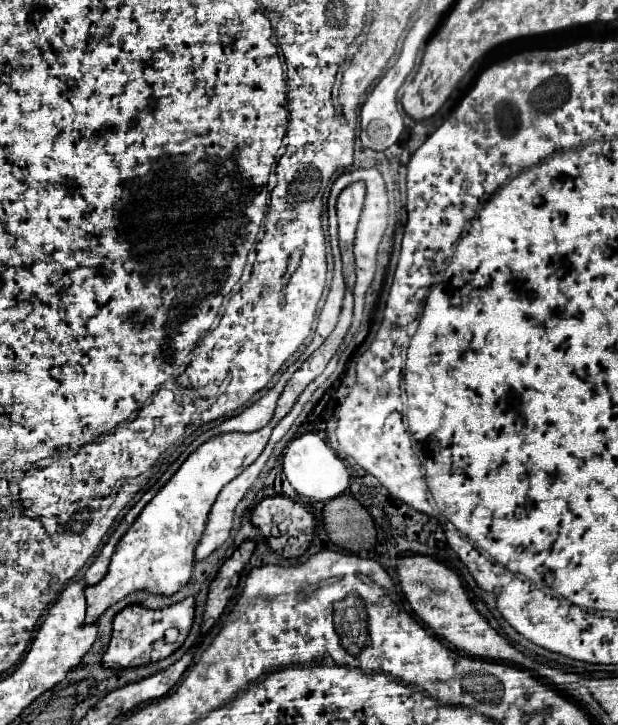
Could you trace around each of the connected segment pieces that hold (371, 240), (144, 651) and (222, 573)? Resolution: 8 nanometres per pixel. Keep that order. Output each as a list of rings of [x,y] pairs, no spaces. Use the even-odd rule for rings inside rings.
[[[369,168],[369,170],[353,170],[353,172],[345,172],[341,174],[333,188],[331,188],[331,194],[329,198],[337,198],[341,194],[341,190],[357,180],[363,180],[367,184],[367,196],[365,196],[365,206],[363,206],[363,212],[361,212],[361,220],[359,220],[359,226],[357,226],[357,238],[355,238],[355,272],[357,272],[357,282],[355,282],[355,288],[353,288],[353,294],[355,294],[355,314],[353,314],[353,324],[349,328],[349,334],[341,346],[341,350],[345,348],[345,344],[351,340],[351,336],[357,332],[359,324],[361,324],[361,316],[363,316],[363,302],[365,302],[365,292],[367,288],[371,286],[373,282],[373,274],[375,274],[375,258],[377,258],[377,248],[379,248],[379,242],[383,238],[383,232],[387,228],[387,216],[389,216],[389,200],[387,200],[387,192],[385,192],[385,182],[383,182],[383,176],[379,174],[379,170],[375,168]]]
[[[185,598],[179,604],[173,604],[163,610],[151,610],[143,606],[129,606],[123,612],[119,612],[113,620],[113,634],[111,642],[107,646],[107,652],[103,654],[103,668],[137,668],[149,662],[159,662],[167,656],[171,656],[187,638],[193,622],[193,612],[195,612],[195,600]],[[167,628],[177,628],[179,630],[179,640],[175,644],[165,644],[163,634]]]
[[[245,540],[235,552],[233,556],[219,568],[217,578],[211,582],[209,586],[209,594],[207,594],[207,604],[205,604],[205,616],[217,620],[229,598],[233,596],[235,588],[237,588],[237,580],[239,580],[239,572],[243,570],[243,566],[249,562],[251,554],[255,550],[255,544],[251,540]]]

